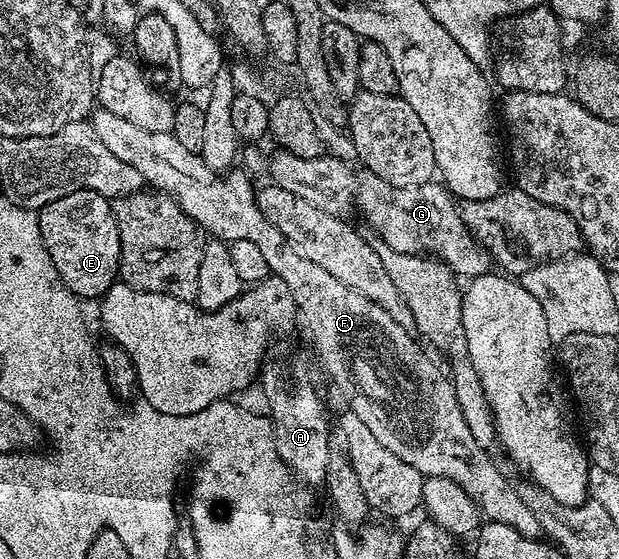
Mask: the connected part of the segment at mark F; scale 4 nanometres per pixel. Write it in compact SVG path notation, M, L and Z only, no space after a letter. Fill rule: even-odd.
M97 108L91 114L90 124L107 150L122 159L122 163L130 163L153 190L174 198L209 238L225 243L247 239L261 249L269 274L290 287L299 320L304 320L308 328L308 337L316 348L321 367L328 372L337 391L348 400L330 401L331 412L357 415L386 451L393 452L425 477L441 477L458 483L458 487L474 499L481 518L514 527L518 535L541 536L538 519L530 507L518 499L513 482L504 478L499 467L488 458L489 450L470 435L447 372L424 354L420 350L421 342L409 330L394 323L378 303L346 287L346 283L334 279L326 267L310 263L306 255L290 245L282 231L262 215L256 202L256 189L247 172L228 171L221 175L206 167L199 153L182 147L172 133L146 131L114 115L114 111Z

